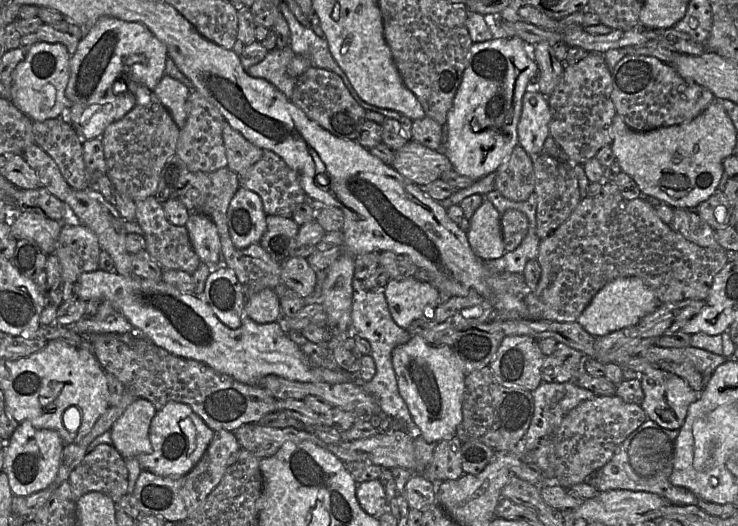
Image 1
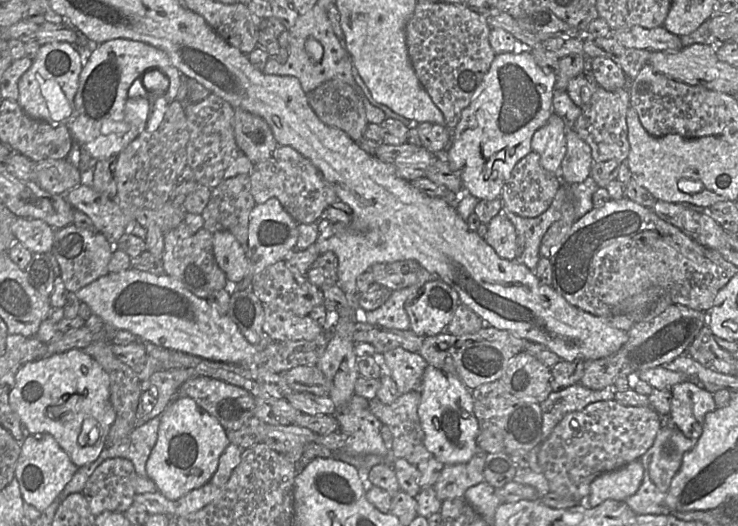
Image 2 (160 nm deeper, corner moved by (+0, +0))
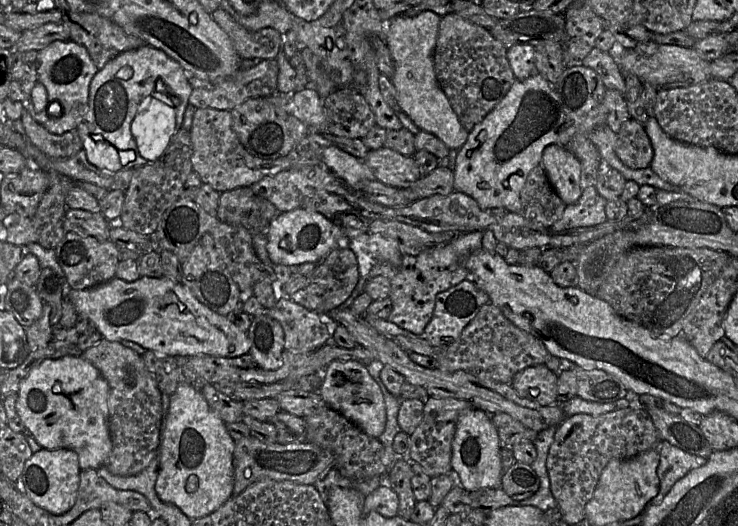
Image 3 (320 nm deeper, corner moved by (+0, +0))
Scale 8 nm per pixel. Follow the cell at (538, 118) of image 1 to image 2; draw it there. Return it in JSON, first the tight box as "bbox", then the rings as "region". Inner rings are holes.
{"bbox":[531,113,567,176],"region":[[[555,113],[539,128],[531,139],[531,149],[539,155],[541,166],[558,176],[567,151],[565,122]]]}

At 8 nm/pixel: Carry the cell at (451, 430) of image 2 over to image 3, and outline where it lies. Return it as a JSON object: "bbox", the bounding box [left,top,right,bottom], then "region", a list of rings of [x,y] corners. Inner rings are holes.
{"bbox":[451,407,504,491],"region":[[[473,407],[458,418],[452,441],[451,466],[457,481],[466,491],[501,486],[504,469],[500,452],[499,436],[488,413]]]}

